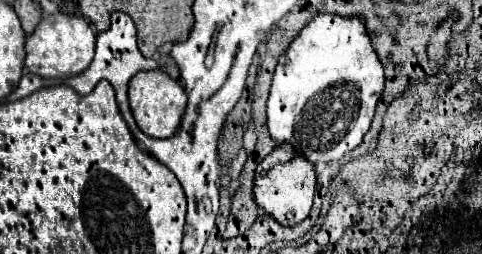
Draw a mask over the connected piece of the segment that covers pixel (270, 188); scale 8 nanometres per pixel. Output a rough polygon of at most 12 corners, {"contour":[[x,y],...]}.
{"contour":[[288,142],[256,168],[256,204],[282,226],[308,218],[316,170]]}

